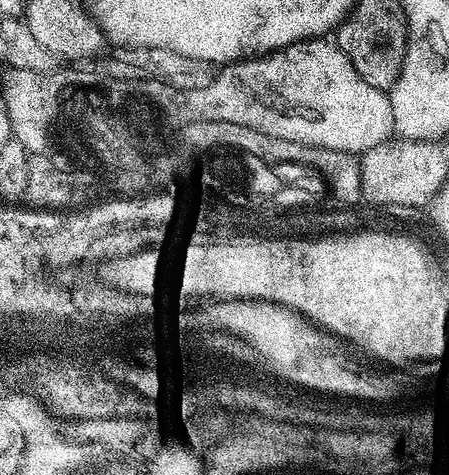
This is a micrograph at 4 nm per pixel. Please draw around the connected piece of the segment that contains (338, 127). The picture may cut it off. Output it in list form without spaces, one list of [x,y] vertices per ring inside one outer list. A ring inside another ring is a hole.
[[[326,38],[301,40],[298,44],[289,44],[286,48],[280,48],[274,62],[268,62],[267,64],[242,64],[242,70],[227,72],[227,77],[223,81],[219,81],[217,86],[210,85],[205,86],[203,89],[194,90],[192,92],[192,100],[200,110],[205,110],[209,116],[220,122],[236,122],[240,126],[252,126],[257,132],[263,132],[269,136],[295,140],[301,144],[310,144],[314,148],[336,150],[339,154],[346,154],[346,152],[361,154],[367,152],[372,146],[380,146],[385,140],[389,140],[395,135],[389,95],[383,89],[376,86],[368,86],[368,82],[364,82],[364,78],[360,78],[360,74],[356,74],[356,66],[352,66],[350,59],[338,49],[337,43],[330,41],[329,44],[328,41],[329,39]]]

